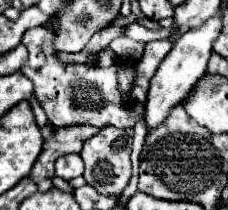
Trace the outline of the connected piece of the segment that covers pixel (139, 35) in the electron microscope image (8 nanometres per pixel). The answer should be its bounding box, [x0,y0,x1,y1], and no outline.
[124,23,177,44]

